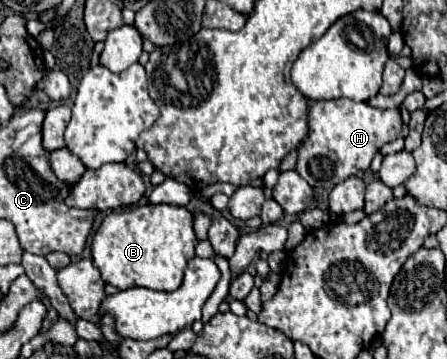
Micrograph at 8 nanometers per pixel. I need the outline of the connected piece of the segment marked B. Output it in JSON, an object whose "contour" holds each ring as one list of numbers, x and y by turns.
{"contour":[[146,204,108,214,92,238,90,252,92,262,106,284,116,286,118,290,146,286,170,292,182,284,184,268,194,254,196,242,192,214,186,208]]}

